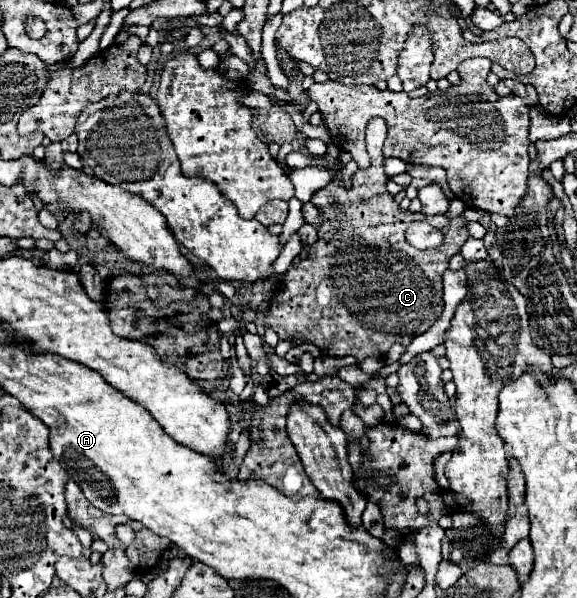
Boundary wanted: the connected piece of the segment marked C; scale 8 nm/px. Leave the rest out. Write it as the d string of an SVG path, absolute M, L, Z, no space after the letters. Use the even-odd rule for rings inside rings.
M378 135L378 143L374 143L374 163L364 171L358 169L352 175L352 187L348 189L340 181L344 165L338 161L338 147L328 145L328 151L324 155L328 163L324 165L324 169L334 179L324 189L318 189L310 199L320 211L320 225L316 227L318 239L308 247L308 257L286 271L276 297L268 305L268 313L264 319L264 323L280 335L280 339L294 339L296 343L308 341L320 349L328 349L328 355L352 355L358 361L366 357L382 359L394 343L410 345L416 335L428 331L440 317L444 307L442 273L448 269L450 257L460 253L460 247L470 237L466 219L464 215L458 215L450 221L448 215L426 217L424 213L412 213L408 209L402 211L394 197L386 191L388 177L384 173L382 139L384 137ZM412 219L428 219L430 225L440 225L444 243L436 249L426 251L408 245L404 239L404 231Z

